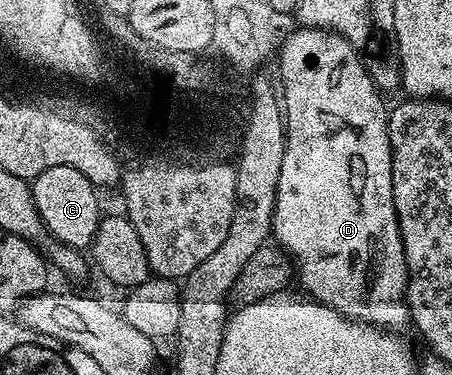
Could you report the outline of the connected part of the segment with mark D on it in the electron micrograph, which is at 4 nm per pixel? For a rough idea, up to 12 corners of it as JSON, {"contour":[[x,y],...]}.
{"contour":[[341,34],[279,52],[271,221],[304,295],[410,323],[389,106]]}

